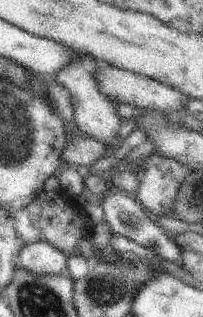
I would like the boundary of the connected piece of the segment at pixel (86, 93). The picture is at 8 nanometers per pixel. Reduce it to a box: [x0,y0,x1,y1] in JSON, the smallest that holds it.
[53,61,121,150]

